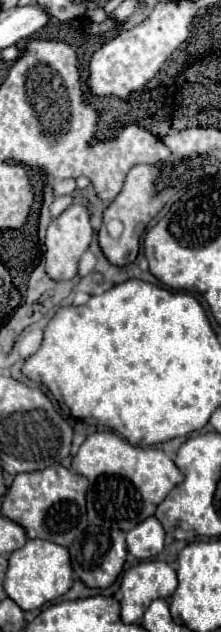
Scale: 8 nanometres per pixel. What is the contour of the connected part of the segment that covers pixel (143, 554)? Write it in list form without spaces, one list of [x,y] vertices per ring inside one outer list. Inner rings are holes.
[[[148,517],[126,535],[128,551],[136,559],[154,559],[164,551],[164,529],[156,517]]]

